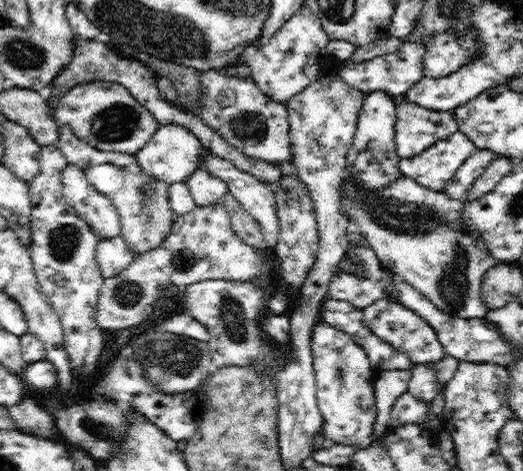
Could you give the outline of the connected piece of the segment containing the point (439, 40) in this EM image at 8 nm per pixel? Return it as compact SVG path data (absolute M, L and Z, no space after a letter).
M448 31L435 34L424 52L424 76L441 78L453 74L471 58L471 54L475 54L476 46L472 34L462 37L453 37Z

